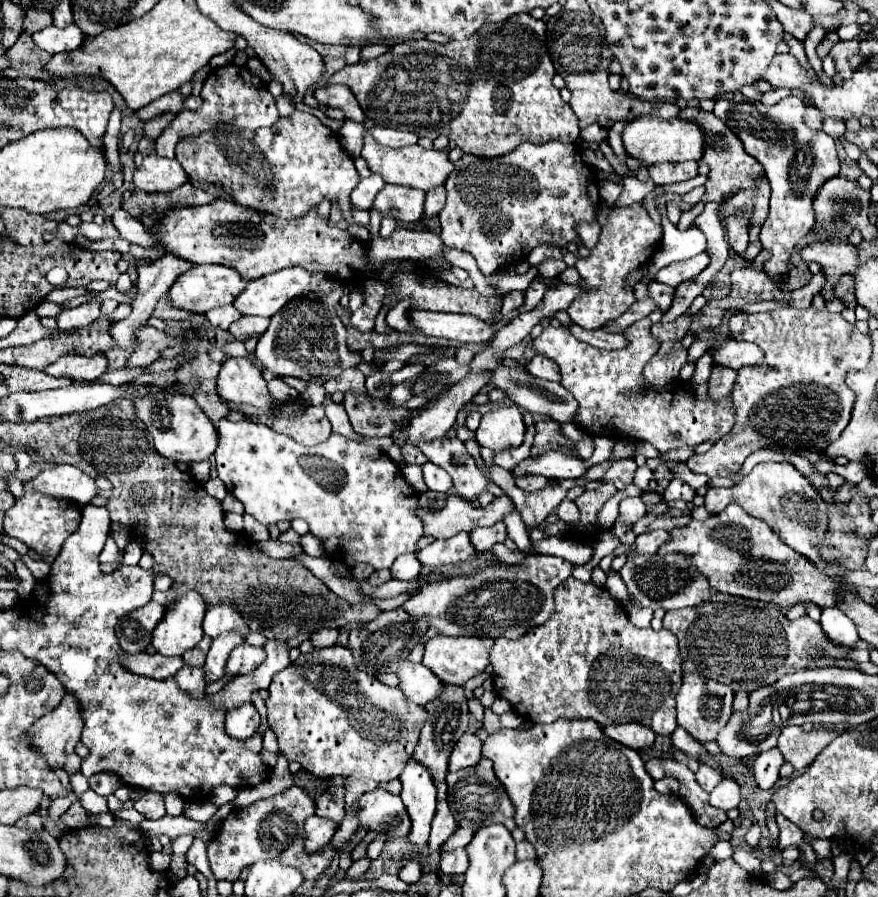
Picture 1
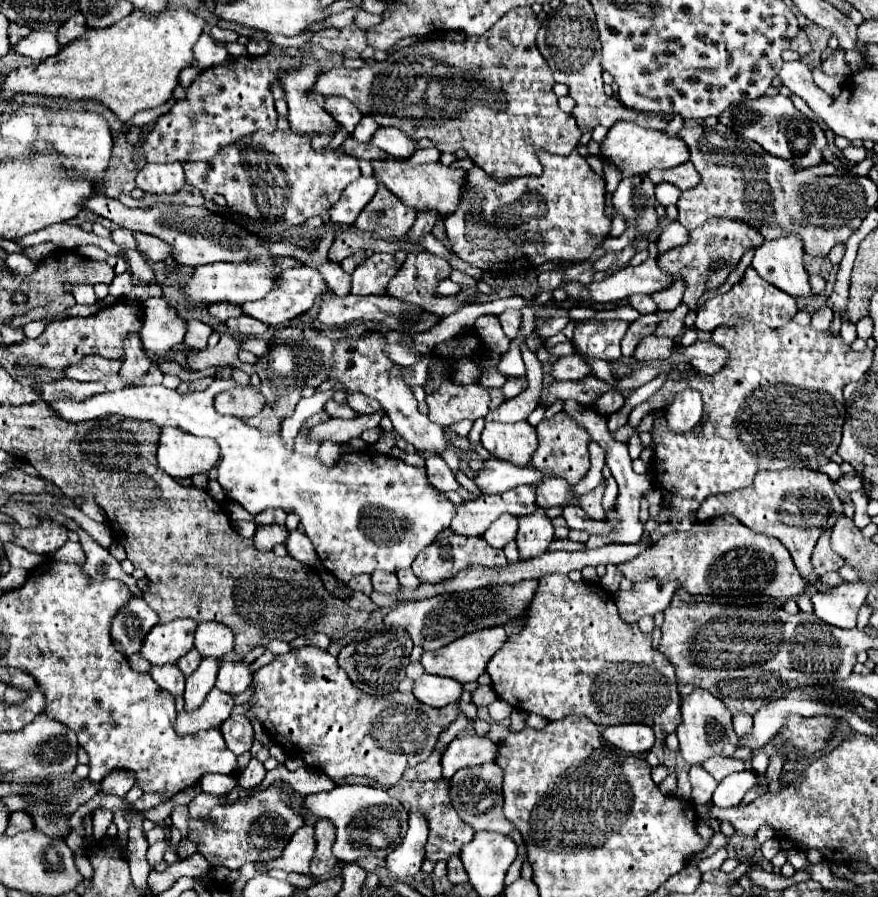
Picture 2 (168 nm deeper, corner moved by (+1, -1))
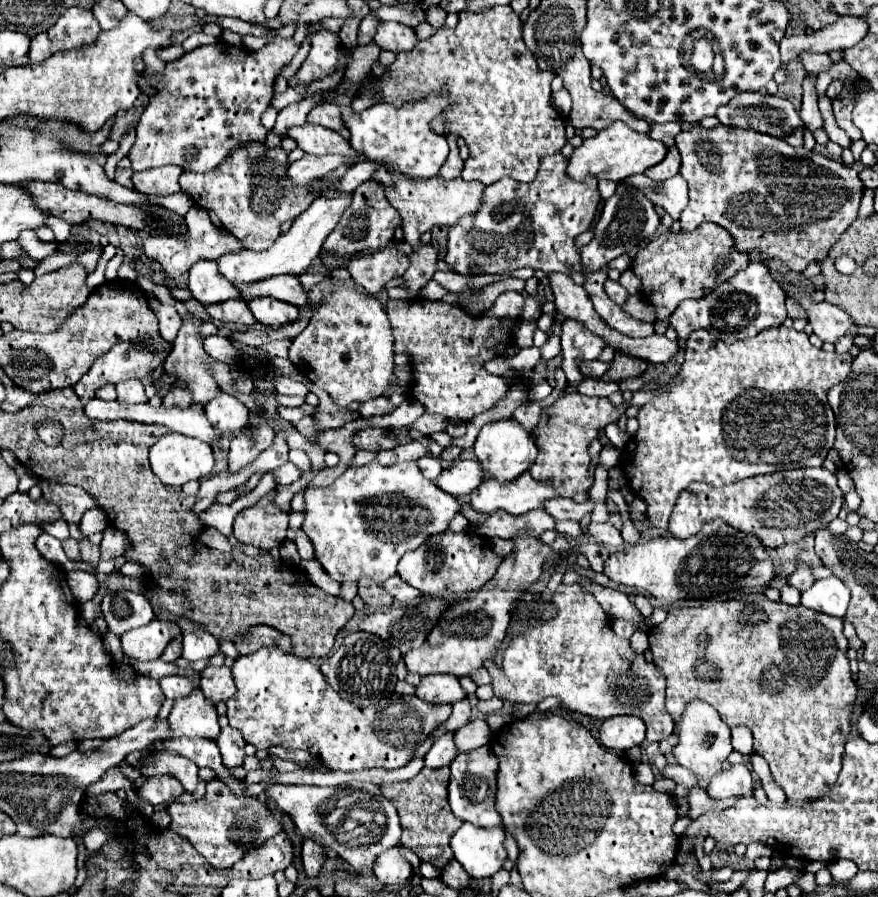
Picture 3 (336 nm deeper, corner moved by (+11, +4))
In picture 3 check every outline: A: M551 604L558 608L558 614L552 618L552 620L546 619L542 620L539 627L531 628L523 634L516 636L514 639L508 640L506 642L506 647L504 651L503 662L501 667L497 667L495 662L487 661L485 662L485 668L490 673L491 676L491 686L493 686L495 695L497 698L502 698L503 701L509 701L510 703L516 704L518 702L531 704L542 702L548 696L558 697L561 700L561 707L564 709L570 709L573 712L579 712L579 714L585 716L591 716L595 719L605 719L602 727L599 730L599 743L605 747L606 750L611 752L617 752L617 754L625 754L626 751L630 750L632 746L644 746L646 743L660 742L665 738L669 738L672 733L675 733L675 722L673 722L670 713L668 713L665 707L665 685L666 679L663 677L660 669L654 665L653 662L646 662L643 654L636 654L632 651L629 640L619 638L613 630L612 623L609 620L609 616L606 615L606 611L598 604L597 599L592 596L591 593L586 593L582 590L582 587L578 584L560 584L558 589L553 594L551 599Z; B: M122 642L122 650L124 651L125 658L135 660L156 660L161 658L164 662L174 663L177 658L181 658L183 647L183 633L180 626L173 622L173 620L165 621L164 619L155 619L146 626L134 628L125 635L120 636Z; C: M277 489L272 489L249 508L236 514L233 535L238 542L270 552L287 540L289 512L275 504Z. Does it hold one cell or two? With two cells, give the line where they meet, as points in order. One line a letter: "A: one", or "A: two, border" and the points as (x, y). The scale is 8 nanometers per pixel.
A: two, border (605, 719), (617, 714), (636, 715), (643, 722), (646, 730), (645, 741)
B: two, border (182, 635), (176, 635), (165, 646), (159, 655), (160, 657)
C: one

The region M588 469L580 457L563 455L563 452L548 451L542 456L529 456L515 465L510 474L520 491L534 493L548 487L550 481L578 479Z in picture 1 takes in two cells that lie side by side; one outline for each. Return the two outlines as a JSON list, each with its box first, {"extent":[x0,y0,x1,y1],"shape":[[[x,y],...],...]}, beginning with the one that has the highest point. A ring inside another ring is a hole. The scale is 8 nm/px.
[{"extent":[510,451,587,481],"shape":[[[548,451],[542,456],[529,456],[520,461],[510,470],[510,474],[513,477],[537,475],[553,481],[578,479],[587,471],[584,460],[580,457],[566,456],[559,451]]]},{"extent":[514,475,550,493],"shape":[[[528,475],[528,476],[518,476],[514,477],[515,485],[520,488],[520,491],[527,493],[534,493],[543,490],[543,488],[548,487],[550,484],[549,479],[545,479],[543,476]]]}]

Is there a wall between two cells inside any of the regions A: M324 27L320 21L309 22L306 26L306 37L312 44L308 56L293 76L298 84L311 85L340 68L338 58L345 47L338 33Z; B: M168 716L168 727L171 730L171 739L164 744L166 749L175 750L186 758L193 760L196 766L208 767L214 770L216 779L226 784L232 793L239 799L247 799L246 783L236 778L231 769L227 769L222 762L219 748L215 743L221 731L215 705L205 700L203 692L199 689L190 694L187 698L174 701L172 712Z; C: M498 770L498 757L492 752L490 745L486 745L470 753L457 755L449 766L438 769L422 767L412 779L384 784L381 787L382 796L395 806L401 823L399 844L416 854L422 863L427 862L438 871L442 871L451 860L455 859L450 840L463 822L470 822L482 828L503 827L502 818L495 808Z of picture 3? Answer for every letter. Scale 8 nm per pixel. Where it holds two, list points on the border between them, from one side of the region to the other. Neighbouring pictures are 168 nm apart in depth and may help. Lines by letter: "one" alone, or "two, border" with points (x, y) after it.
A: one
B: two, border (171, 739), (186, 736), (204, 737), (214, 741)
C: two, border (449, 766), (450, 774), (447, 784), (448, 803), (451, 811), (463, 821)

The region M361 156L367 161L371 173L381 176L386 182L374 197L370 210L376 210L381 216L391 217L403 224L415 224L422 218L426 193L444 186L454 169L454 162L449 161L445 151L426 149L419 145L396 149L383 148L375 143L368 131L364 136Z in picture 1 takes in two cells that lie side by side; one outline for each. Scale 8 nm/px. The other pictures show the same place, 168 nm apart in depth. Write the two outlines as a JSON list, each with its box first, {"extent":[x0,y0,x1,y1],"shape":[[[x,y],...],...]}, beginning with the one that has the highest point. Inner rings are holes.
[{"extent":[361,131,454,193],"shape":[[[368,131],[364,136],[361,156],[367,161],[371,173],[381,176],[384,182],[398,185],[398,187],[418,189],[418,191],[424,193],[444,186],[454,169],[454,162],[449,161],[448,154],[445,151],[426,149],[419,145],[396,149],[383,148],[380,144],[375,143],[375,139],[370,137]]]},{"extent":[370,183,426,224],"shape":[[[385,183],[374,197],[370,210],[403,224],[417,223],[422,218],[426,193],[409,187]]]}]

